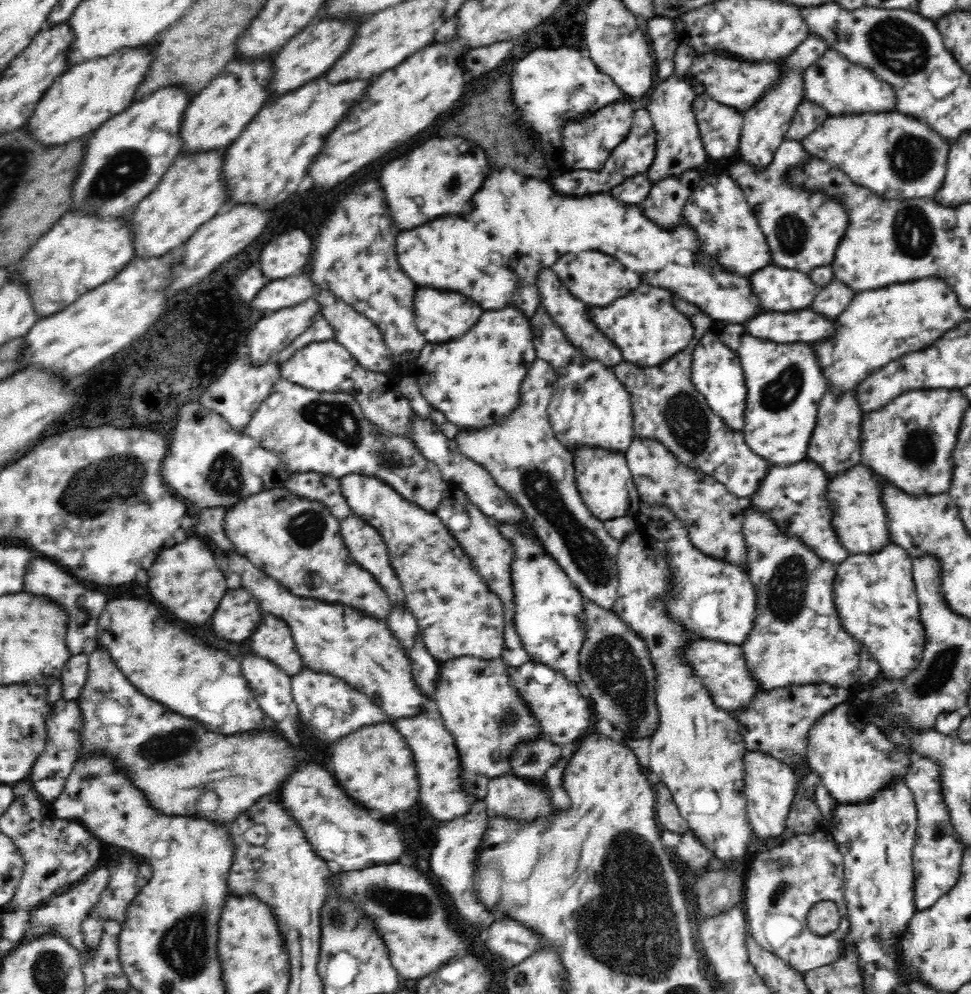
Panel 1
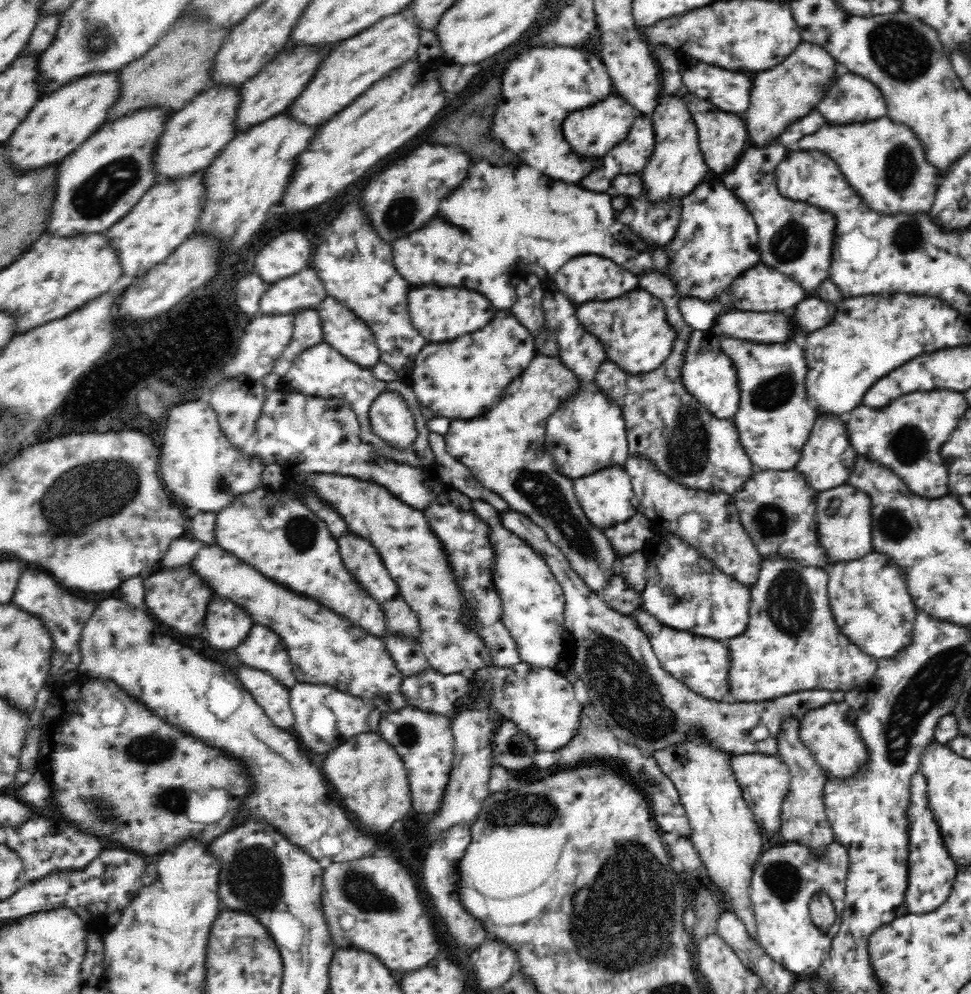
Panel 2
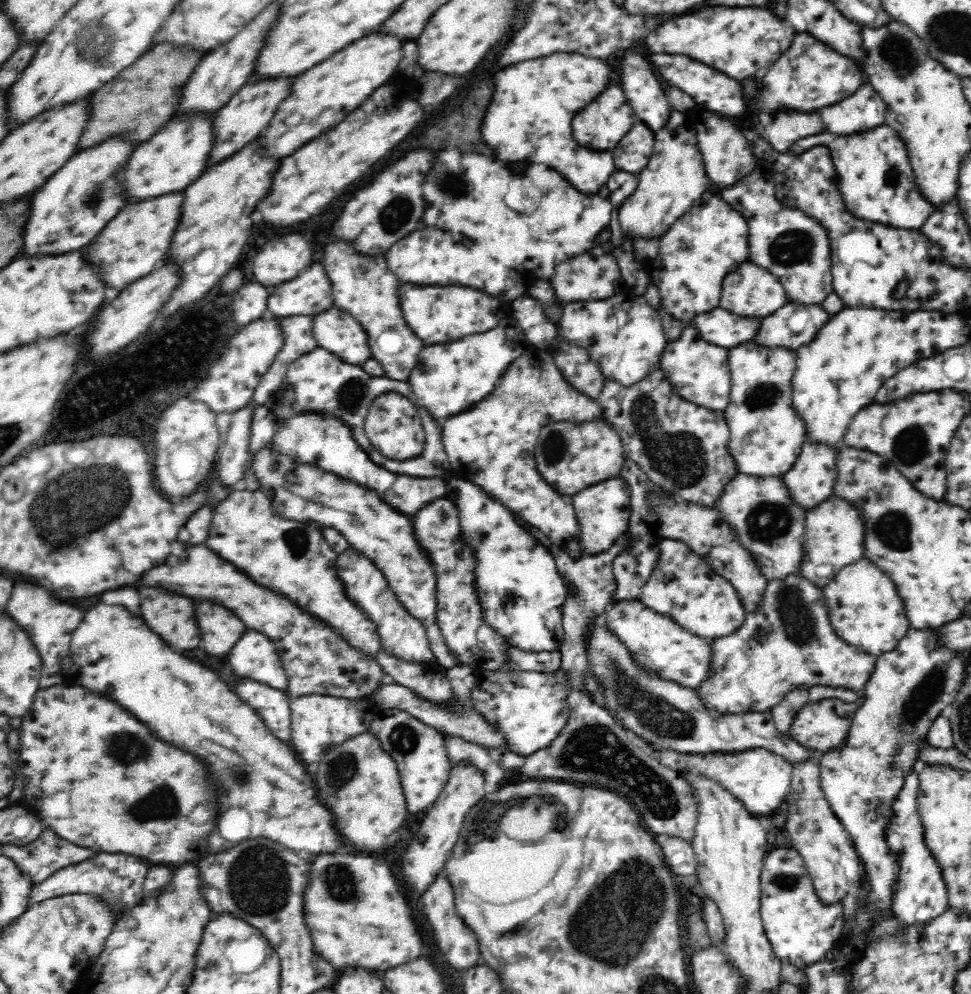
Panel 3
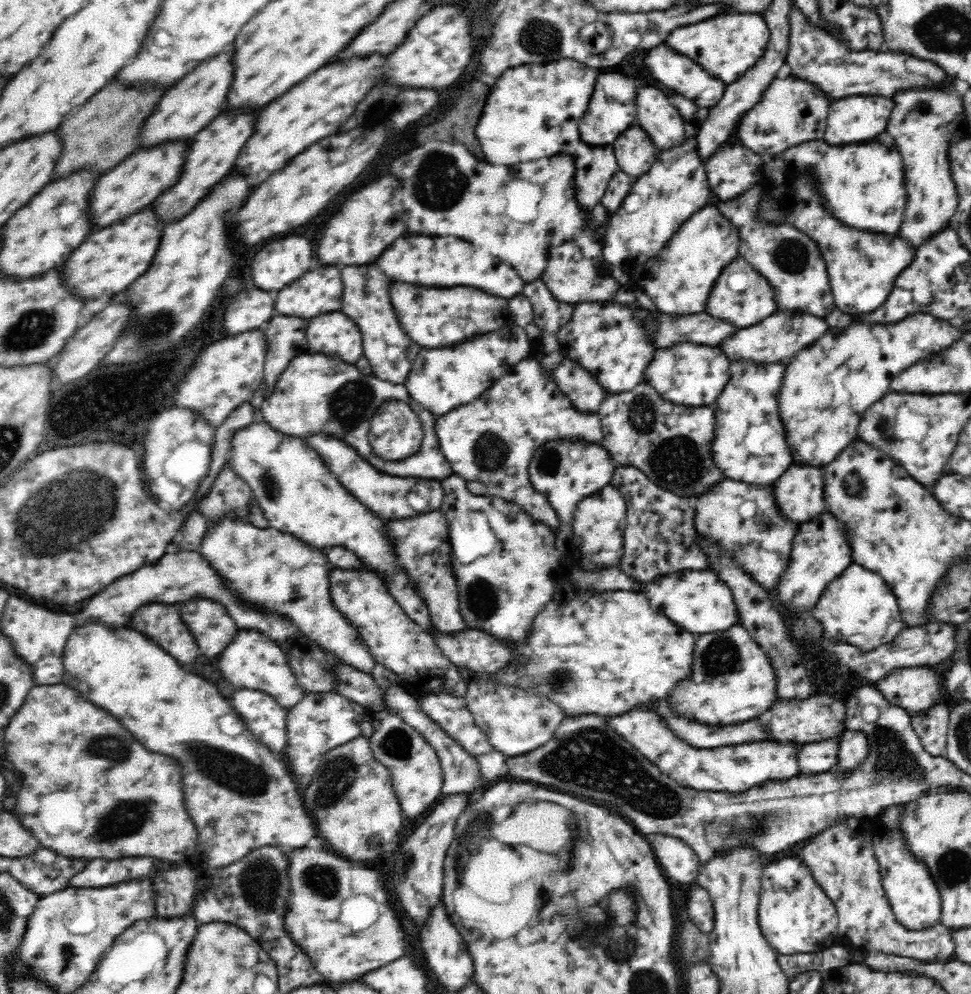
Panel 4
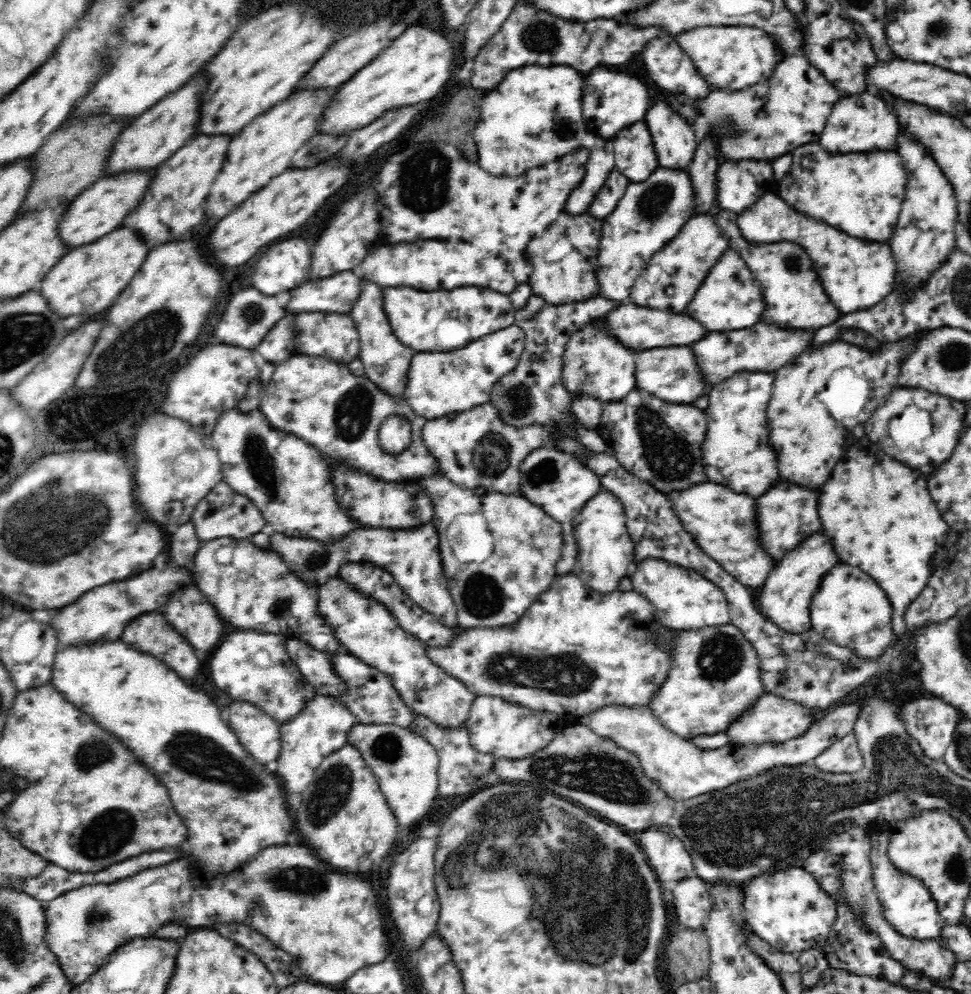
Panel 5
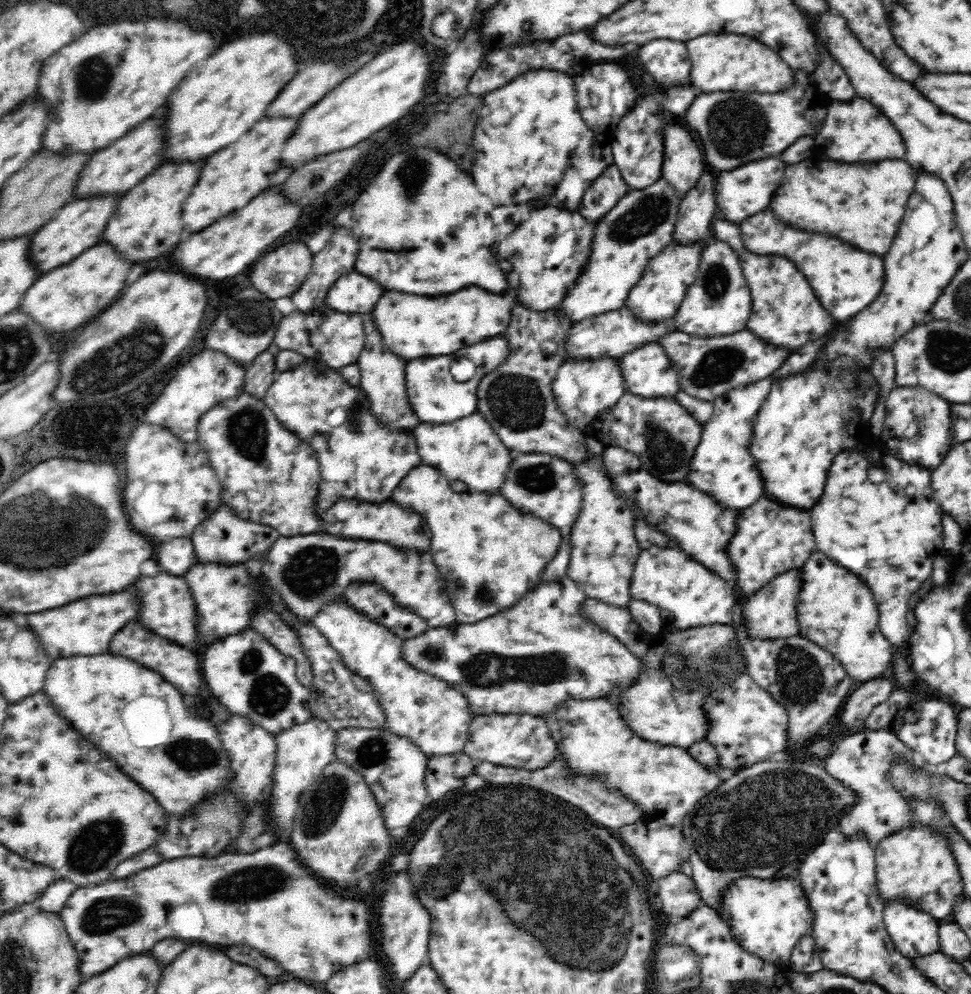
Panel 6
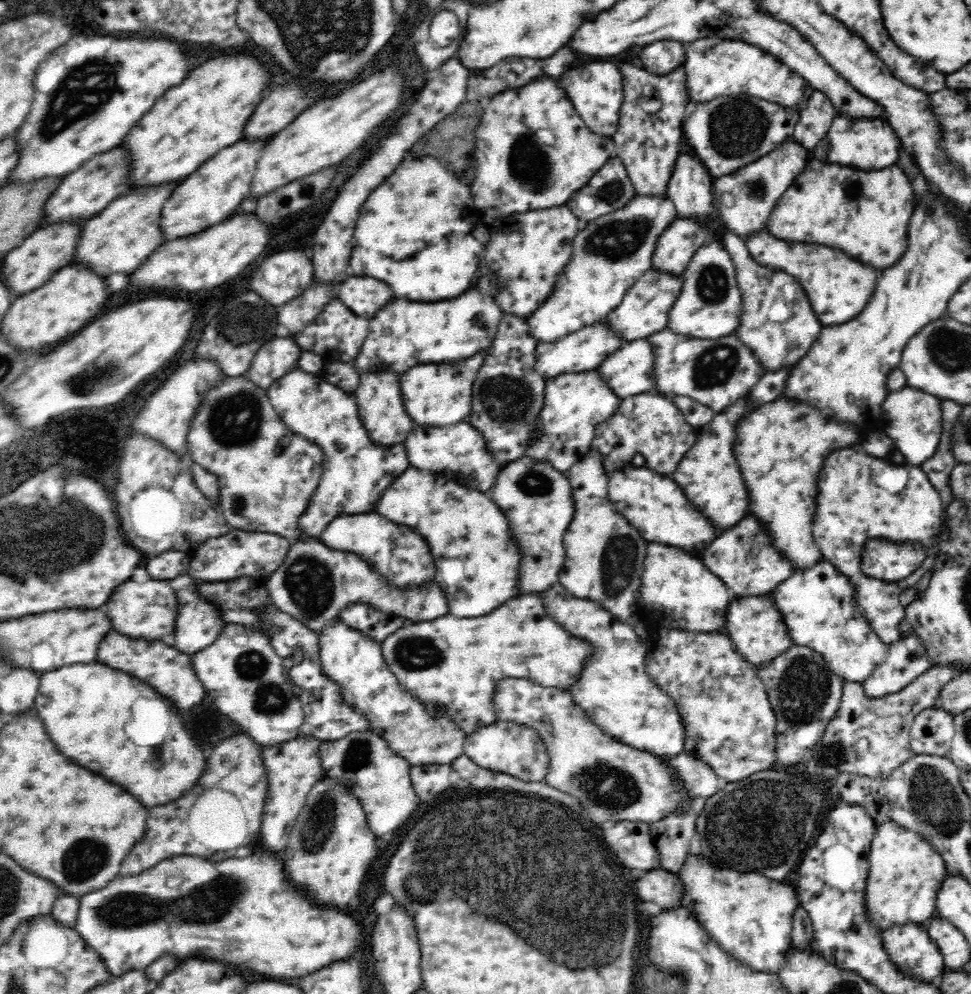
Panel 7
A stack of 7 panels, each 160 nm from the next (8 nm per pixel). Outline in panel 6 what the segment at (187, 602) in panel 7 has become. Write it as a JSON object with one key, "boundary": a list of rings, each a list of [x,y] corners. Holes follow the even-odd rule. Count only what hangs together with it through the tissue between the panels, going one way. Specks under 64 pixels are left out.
{"boundary":[[[199,562],[193,565],[184,575],[192,595],[196,599],[196,605],[200,613],[201,636],[197,648],[208,644],[230,634],[244,632],[252,629],[252,618],[262,610],[271,610],[277,617],[292,630],[300,629],[307,625],[310,620],[303,620],[295,610],[290,609],[272,585],[271,579],[262,571],[258,576],[250,574],[245,562],[234,562],[232,564],[220,562]]]}

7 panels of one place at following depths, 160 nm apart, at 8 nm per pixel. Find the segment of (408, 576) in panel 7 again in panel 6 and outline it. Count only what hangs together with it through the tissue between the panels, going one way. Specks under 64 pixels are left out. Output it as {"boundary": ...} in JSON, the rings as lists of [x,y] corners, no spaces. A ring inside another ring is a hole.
{"boundary":[[[340,498],[324,514],[328,534],[346,538],[380,539],[400,547],[400,549],[428,549],[431,544],[431,531],[422,514],[401,506],[395,499],[381,502],[365,502],[358,498]]]}

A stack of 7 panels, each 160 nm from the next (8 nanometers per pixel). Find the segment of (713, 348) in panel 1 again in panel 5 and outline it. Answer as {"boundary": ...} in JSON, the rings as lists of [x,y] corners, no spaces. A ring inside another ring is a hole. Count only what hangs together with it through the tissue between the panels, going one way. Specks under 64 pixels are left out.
{"boundary":[[[691,345],[658,347],[636,351],[636,387],[647,390],[660,400],[680,405],[692,405],[707,396],[713,386],[704,375],[703,366],[696,360]]]}

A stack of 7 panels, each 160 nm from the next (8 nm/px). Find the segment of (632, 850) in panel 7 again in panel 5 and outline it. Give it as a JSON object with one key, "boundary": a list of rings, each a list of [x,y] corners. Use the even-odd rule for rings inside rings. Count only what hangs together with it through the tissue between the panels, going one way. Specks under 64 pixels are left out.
{"boundary":[[[652,826],[637,832],[636,840],[640,840],[648,863],[662,882],[680,882],[697,876],[690,853],[667,826]]]}

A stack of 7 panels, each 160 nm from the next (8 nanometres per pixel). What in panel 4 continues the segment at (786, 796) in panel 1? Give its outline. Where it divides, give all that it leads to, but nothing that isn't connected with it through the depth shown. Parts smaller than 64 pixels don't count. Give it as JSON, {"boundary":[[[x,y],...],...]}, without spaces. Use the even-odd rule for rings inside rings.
{"boundary":[[[641,708],[614,717],[606,717],[612,728],[635,749],[652,761],[663,774],[668,774],[682,786],[696,790],[715,790],[740,794],[750,789],[762,789],[768,782],[782,782],[799,775],[795,746],[798,743],[746,742],[743,745],[715,749],[697,749],[679,738],[654,713]]]}

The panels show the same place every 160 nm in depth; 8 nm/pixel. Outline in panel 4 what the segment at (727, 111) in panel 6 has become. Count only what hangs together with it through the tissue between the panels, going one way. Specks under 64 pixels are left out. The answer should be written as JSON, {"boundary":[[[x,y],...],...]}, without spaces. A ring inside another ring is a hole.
{"boundary":[[[776,78],[760,102],[745,112],[738,122],[738,139],[757,154],[779,157],[784,150],[801,142],[824,138],[830,100],[806,83],[796,79]]]}

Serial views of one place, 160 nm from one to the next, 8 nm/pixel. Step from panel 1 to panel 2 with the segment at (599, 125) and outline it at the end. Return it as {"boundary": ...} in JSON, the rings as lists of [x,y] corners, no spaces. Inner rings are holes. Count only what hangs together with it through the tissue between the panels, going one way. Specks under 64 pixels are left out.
{"boundary":[[[610,96],[608,100],[592,106],[592,108],[582,109],[570,113],[564,119],[561,126],[561,133],[564,135],[565,141],[572,148],[572,156],[578,159],[590,158],[590,160],[600,160],[604,158],[604,154],[608,154],[608,150],[612,150],[612,146],[616,146],[618,142],[622,142],[634,122],[636,114],[634,108],[624,102],[622,98],[614,98]]]}

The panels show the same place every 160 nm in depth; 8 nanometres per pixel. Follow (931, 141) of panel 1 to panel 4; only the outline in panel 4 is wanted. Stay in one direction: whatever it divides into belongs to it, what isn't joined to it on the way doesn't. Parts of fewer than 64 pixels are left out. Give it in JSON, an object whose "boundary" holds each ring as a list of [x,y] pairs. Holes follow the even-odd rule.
{"boundary":[[[881,132],[864,142],[843,145],[833,145],[825,140],[801,142],[784,150],[779,158],[789,167],[796,168],[797,172],[812,166],[824,184],[822,190],[828,208],[840,221],[874,232],[894,234],[902,228],[904,210],[907,209],[908,189],[904,162],[896,141],[889,132]]]}

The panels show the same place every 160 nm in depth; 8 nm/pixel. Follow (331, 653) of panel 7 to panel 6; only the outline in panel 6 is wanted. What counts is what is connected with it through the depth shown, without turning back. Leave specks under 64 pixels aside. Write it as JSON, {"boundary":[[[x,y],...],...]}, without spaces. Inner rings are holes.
{"boundary":[[[344,594],[324,603],[310,622],[328,640],[332,648],[342,655],[348,669],[352,669],[352,671],[372,681],[372,687],[376,689],[376,695],[382,701],[382,707],[384,707],[384,713],[386,713],[386,719],[389,722],[387,728],[411,738],[422,750],[428,753],[428,756],[452,754],[463,750],[468,740],[469,726],[473,717],[470,701],[463,691],[458,690],[454,685],[412,666],[412,663],[404,658],[404,639],[399,638],[391,628],[388,628],[384,623],[374,621],[366,613],[356,609]]]}

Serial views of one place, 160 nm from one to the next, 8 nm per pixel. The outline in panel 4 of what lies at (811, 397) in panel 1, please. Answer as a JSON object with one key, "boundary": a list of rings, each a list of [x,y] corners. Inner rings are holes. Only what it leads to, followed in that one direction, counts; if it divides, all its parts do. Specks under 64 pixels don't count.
{"boundary":[[[752,359],[731,360],[730,380],[713,406],[716,415],[716,438],[712,441],[712,451],[715,454],[716,465],[722,469],[726,478],[759,485],[772,485],[795,462],[795,454],[787,443],[787,430],[784,429],[784,421],[779,411],[780,388],[786,373],[785,361],[759,363]]]}

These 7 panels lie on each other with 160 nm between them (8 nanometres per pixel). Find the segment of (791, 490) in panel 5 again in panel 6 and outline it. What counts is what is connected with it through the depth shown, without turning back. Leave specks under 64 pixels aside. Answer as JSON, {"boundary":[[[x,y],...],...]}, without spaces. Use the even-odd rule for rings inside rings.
{"boundary":[[[766,494],[748,506],[740,516],[739,532],[728,548],[732,563],[739,571],[734,585],[750,596],[775,574],[808,563],[817,550],[812,520],[811,510],[806,507],[791,506]]]}

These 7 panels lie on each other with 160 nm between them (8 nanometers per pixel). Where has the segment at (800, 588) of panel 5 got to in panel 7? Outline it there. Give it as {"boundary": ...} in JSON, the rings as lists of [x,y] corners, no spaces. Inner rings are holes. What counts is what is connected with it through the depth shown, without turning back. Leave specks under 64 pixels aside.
{"boundary":[[[773,592],[732,600],[728,608],[727,622],[723,633],[736,643],[736,649],[754,667],[760,666],[764,661],[779,655],[793,643],[787,622],[784,621],[784,615],[776,603]]]}

